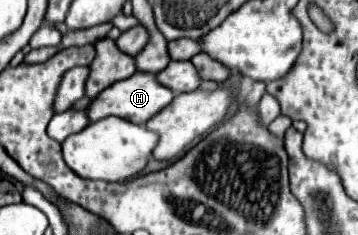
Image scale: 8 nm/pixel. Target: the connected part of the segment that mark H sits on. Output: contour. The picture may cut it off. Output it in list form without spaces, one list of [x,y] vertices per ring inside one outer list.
[[[136,72],[136,76],[130,76],[128,80],[118,80],[116,84],[112,84],[110,88],[106,88],[104,92],[100,92],[88,106],[86,114],[90,122],[96,122],[100,118],[106,116],[118,116],[124,120],[130,120],[134,124],[146,124],[154,114],[158,114],[164,106],[168,106],[174,98],[174,92],[164,88],[154,74],[146,74],[146,72]]]

